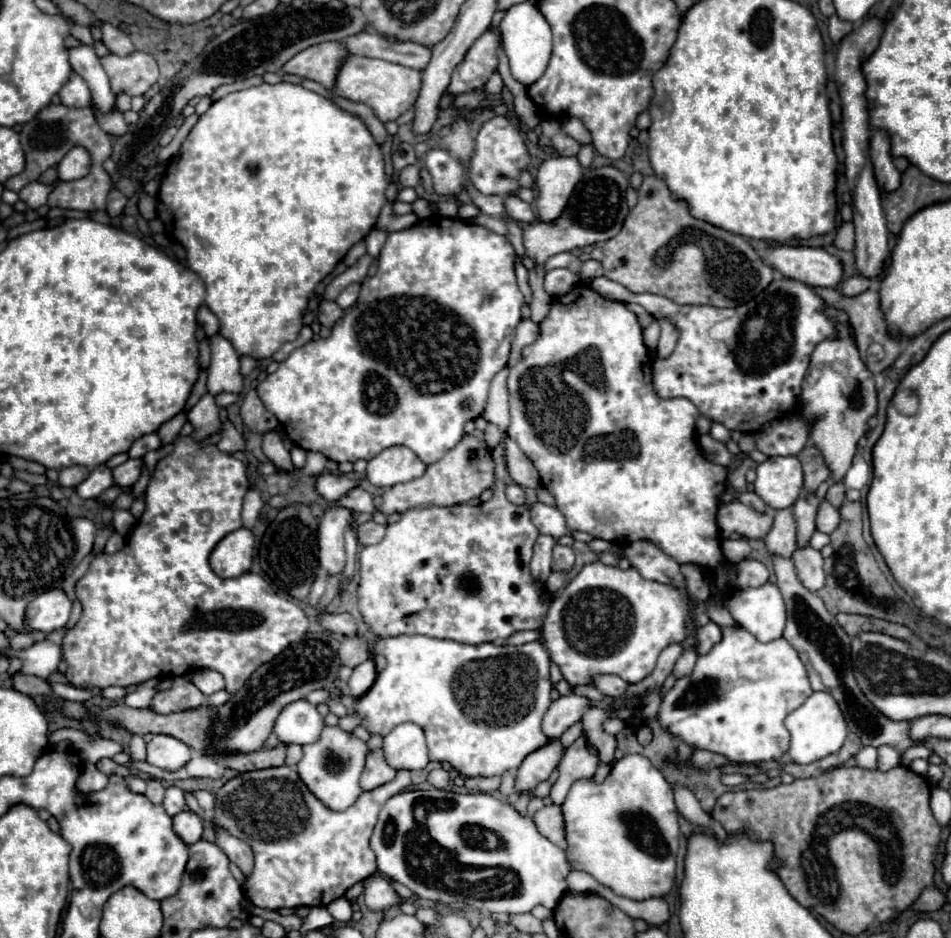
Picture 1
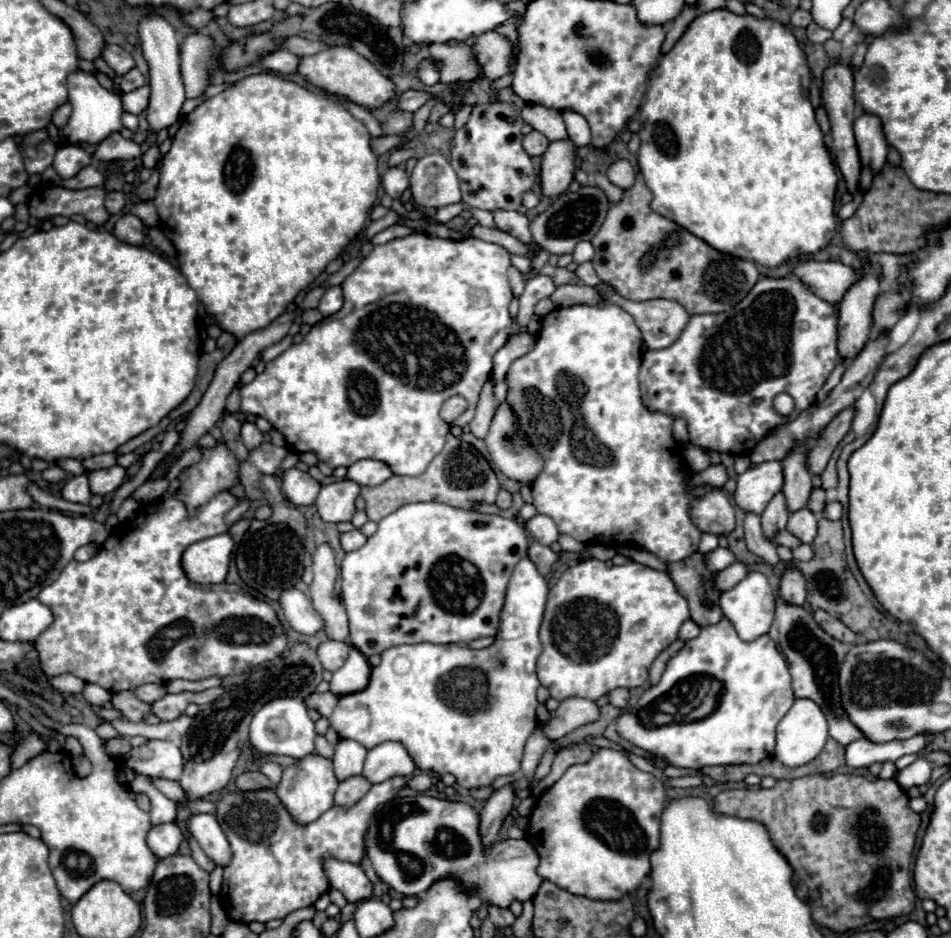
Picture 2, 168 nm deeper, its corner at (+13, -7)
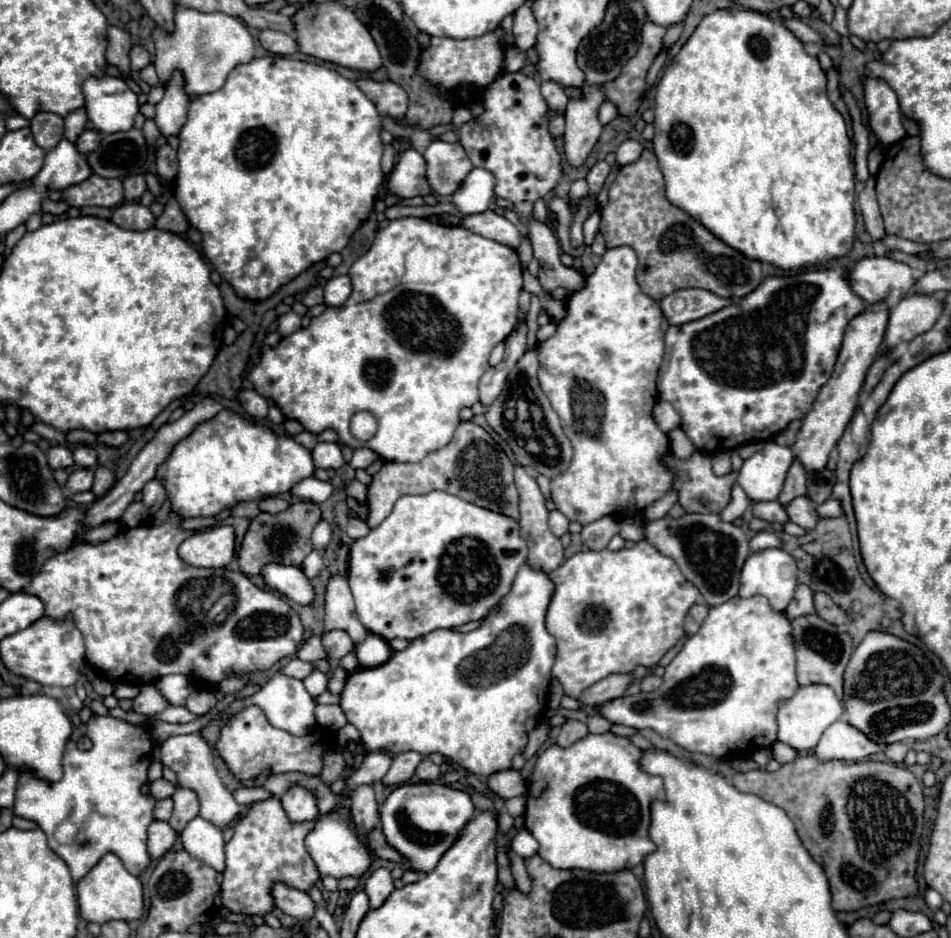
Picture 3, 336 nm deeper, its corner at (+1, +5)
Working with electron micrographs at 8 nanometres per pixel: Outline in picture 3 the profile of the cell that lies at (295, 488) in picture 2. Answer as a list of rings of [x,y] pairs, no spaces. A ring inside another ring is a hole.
[[[220,410],[172,448],[170,456],[158,466],[156,480],[164,484],[174,514],[182,518],[212,518],[240,502],[284,494],[312,474],[310,452],[294,442],[292,436],[276,434],[264,424]]]

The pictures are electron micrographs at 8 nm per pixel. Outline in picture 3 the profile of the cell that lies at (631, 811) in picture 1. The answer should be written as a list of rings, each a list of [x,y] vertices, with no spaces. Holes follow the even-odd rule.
[[[612,732],[606,734],[588,734],[582,740],[574,742],[568,748],[562,748],[558,744],[546,748],[534,764],[532,774],[528,776],[528,796],[526,796],[526,810],[524,810],[524,828],[538,840],[540,848],[538,848],[538,856],[542,856],[542,860],[546,860],[552,868],[582,868],[582,870],[592,870],[592,872],[618,872],[622,868],[632,868],[636,864],[640,864],[644,860],[646,854],[654,852],[654,844],[648,838],[648,826],[650,826],[650,802],[652,800],[664,800],[664,786],[662,786],[662,778],[660,776],[650,776],[646,772],[640,770],[638,760],[640,760],[640,748],[634,746],[630,742],[630,738],[622,738],[616,736]]]

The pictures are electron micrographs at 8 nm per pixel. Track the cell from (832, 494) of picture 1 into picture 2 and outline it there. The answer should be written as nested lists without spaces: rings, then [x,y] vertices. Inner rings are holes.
[[[814,488],[812,494],[810,494],[810,500],[808,500],[808,508],[814,514],[822,514],[824,506],[826,506],[826,494],[824,494],[824,490],[822,488]]]

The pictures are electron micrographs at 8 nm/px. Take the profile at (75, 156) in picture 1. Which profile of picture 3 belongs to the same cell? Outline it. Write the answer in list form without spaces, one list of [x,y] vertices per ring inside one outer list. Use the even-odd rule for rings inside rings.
[[[84,130],[76,142],[76,148],[80,154],[90,154],[98,148],[98,144],[100,144],[100,132],[98,130]]]

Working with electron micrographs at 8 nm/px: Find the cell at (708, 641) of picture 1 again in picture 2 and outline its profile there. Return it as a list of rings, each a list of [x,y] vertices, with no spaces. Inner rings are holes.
[[[686,620],[682,626],[680,626],[680,638],[686,642],[686,640],[692,640],[694,636],[698,636],[698,632],[700,632],[700,626],[698,624],[694,624],[692,620]]]

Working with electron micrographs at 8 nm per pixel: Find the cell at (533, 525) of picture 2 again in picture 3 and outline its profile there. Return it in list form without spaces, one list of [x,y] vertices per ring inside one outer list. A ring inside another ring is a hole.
[[[552,510],[550,512],[550,520],[548,520],[548,526],[550,526],[550,530],[556,534],[556,536],[562,536],[562,534],[566,534],[568,532],[568,518],[562,514],[562,512],[558,512],[558,510]]]

